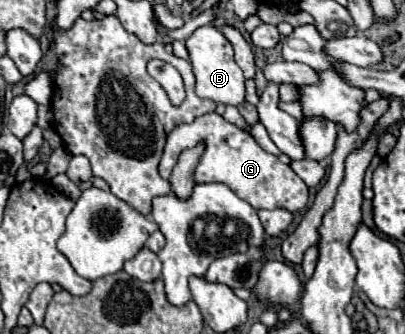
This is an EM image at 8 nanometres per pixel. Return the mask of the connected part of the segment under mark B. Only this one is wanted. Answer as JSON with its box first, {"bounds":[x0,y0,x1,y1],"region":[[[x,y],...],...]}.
{"bounds":[187,26,245,104],"region":[[[201,26],[197,28],[189,40],[187,40],[189,58],[193,64],[193,72],[197,76],[195,92],[201,98],[209,98],[217,104],[241,104],[245,100],[245,78],[241,74],[241,68],[237,66],[233,58],[233,48],[229,40],[215,28],[215,26]]]}

